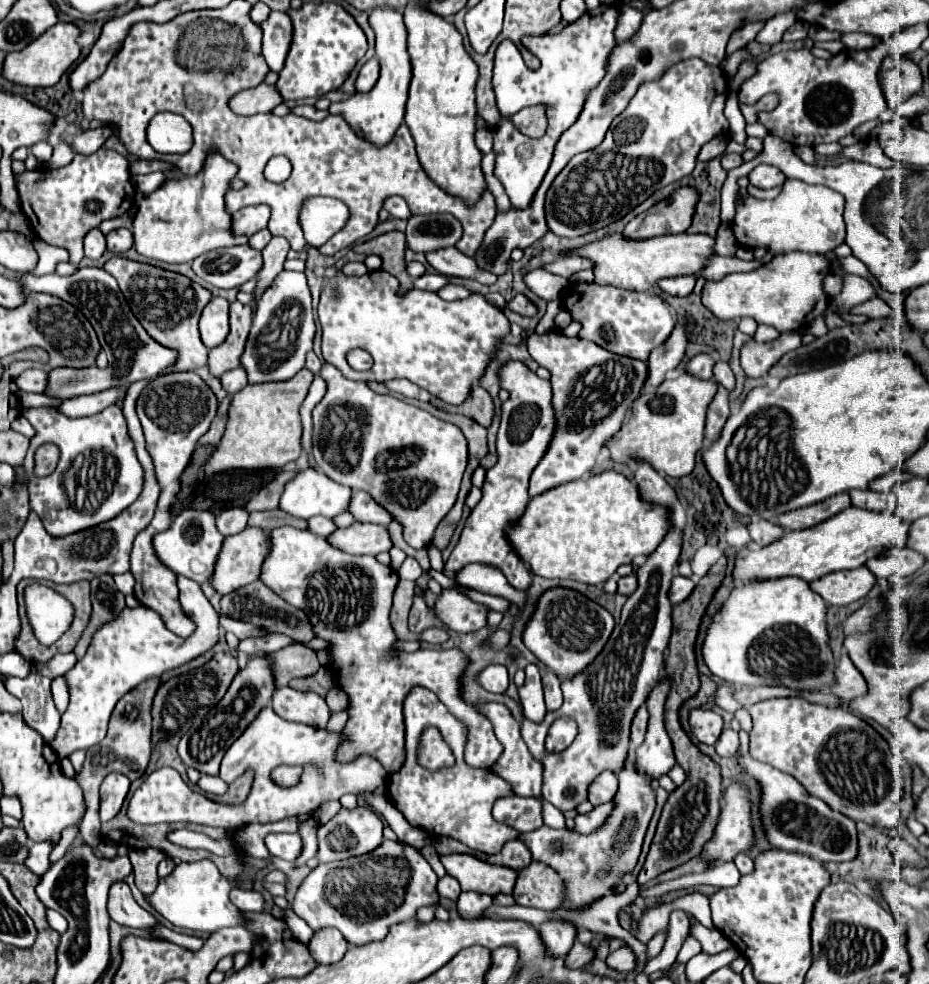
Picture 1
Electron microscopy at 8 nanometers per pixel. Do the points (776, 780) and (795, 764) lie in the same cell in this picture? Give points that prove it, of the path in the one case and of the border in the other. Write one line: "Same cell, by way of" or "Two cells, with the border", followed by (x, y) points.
Two cells, with the border (749, 733), (749, 751), (753, 759), (768, 763), (775, 767), (775, 769), (792, 775), (803, 785), (809, 795), (822, 799), (830, 807)

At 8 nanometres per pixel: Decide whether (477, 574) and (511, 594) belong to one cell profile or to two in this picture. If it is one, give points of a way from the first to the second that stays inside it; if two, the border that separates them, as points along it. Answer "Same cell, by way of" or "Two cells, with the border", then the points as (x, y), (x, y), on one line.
Same cell, by way of (494, 582)

